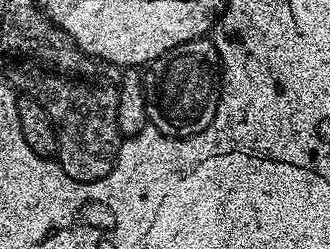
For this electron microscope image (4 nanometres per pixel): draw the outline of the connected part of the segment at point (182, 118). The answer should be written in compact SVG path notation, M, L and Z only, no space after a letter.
M201 38L174 46L174 50L147 65L143 77L148 123L163 136L193 136L210 126L218 110L222 79L220 55L216 53L211 39Z

